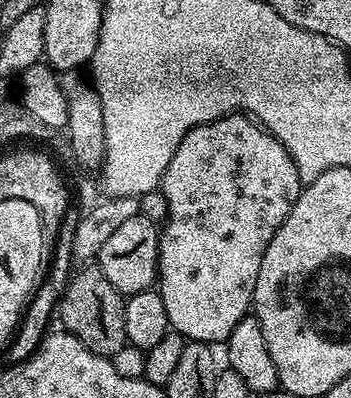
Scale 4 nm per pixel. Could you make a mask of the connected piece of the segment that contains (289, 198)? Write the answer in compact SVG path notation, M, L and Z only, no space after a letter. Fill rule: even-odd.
M236 113L227 115L224 119L209 121L205 125L196 125L189 133L185 133L181 145L177 145L177 153L173 153L173 157L165 169L161 189L165 193L167 202L167 217L159 232L157 290L159 296L165 301L165 313L169 313L170 330L176 331L183 336L184 340L192 343L226 344L229 333L233 333L233 329L237 329L237 321L241 321L252 310L257 273L261 273L261 261L265 257L265 249L269 249L269 241L273 241L277 229L281 229L285 217L289 217L299 196L301 180L297 173L297 165L293 165L293 157L289 157L289 153L285 149L285 145L281 145L281 141L277 141L266 129L259 126L258 122L250 115Z

